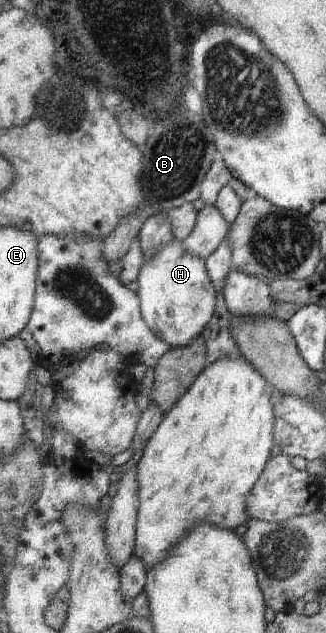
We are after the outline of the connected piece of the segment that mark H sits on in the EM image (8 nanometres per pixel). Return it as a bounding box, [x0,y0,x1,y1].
[136,237,216,348]

